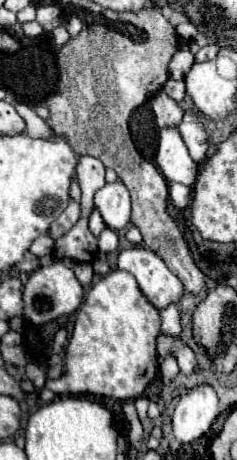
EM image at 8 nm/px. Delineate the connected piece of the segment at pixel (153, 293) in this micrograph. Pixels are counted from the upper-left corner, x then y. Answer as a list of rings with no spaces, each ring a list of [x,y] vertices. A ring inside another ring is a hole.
[[[141,246],[121,250],[119,268],[137,280],[145,298],[159,310],[171,302],[177,302],[183,294],[179,278],[157,254],[153,254],[153,250],[145,250]]]

